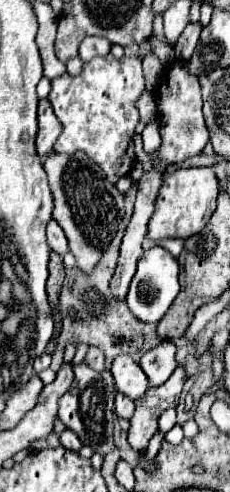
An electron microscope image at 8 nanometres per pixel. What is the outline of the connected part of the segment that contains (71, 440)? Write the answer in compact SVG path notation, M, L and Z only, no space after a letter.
M69 428L63 430L63 434L59 436L59 442L61 442L61 446L65 446L65 448L69 448L69 450L73 450L73 452L79 452L79 448L83 446L81 440L79 440Z

